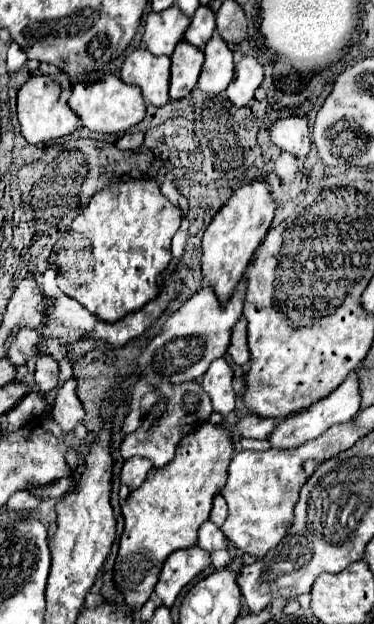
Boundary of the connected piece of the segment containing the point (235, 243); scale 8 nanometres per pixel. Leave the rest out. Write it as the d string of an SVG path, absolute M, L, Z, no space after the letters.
M253 182L253 184L241 186L239 190L235 190L235 194L217 210L211 224L207 226L203 234L201 268L203 268L203 276L207 278L207 282L211 284L211 288L215 290L217 298L223 304L231 298L235 286L239 284L245 272L245 266L253 258L255 248L265 238L271 226L271 220L275 216L275 208L277 208L277 202L271 196L269 184Z

